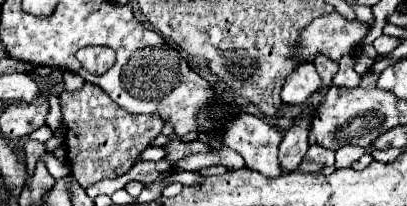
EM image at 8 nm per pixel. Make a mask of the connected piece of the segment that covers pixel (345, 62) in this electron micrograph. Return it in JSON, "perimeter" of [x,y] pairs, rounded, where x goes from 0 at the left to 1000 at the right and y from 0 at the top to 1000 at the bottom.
{"perimeter":[[[843,272],[833,291],[833,350],[818,379],[818,408],[833,427],[877,427],[887,408],[887,369],[867,340],[872,282],[867,272]]]}

